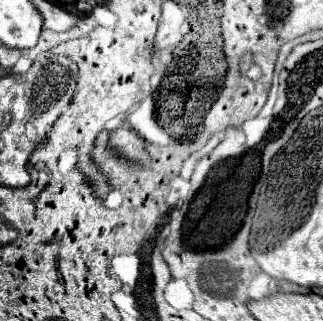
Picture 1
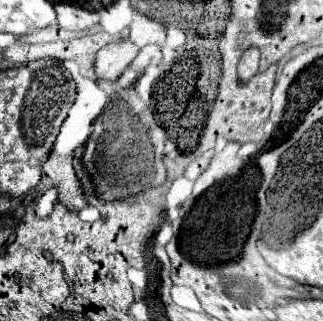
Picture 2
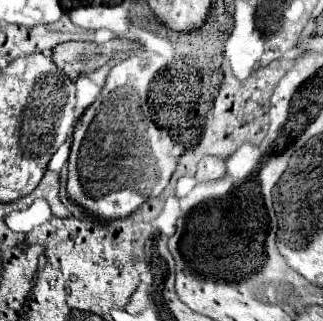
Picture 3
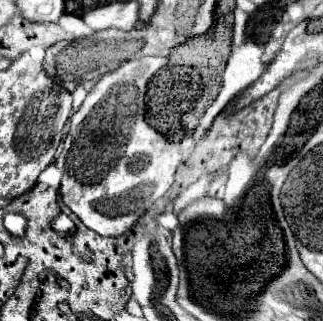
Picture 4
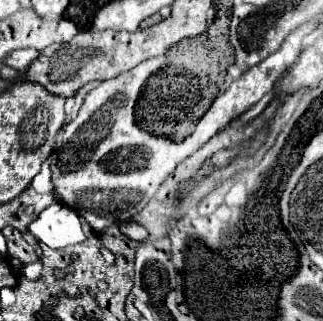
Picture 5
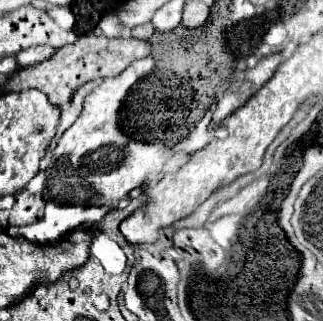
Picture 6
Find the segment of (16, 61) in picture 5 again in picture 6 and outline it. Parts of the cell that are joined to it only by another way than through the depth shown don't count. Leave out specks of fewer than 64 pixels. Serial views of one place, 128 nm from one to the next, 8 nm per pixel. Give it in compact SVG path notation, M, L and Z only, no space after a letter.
M32 46L32 48L18 52L16 60L20 66L32 66L32 64L40 64L40 62L48 60L56 50L58 48L52 48L52 46Z

